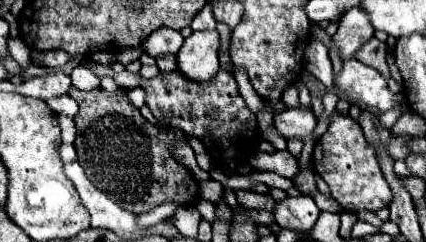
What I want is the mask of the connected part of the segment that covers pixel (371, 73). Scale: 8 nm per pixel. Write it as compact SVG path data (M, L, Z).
M355 58L343 62L337 88L343 90L351 100L377 108L377 114L383 114L395 106L387 80L375 68L365 66Z

